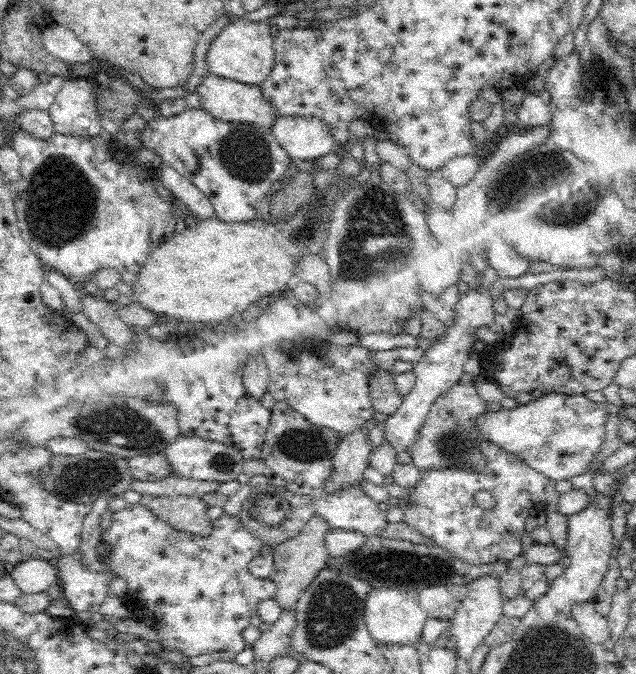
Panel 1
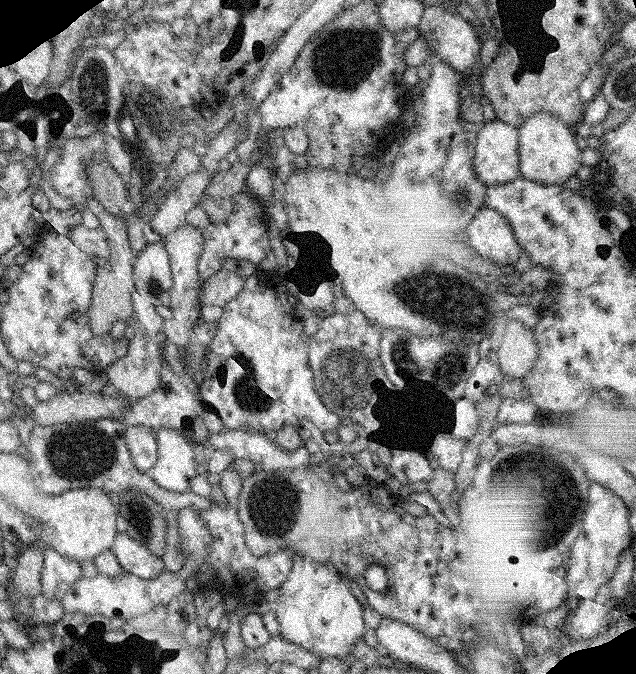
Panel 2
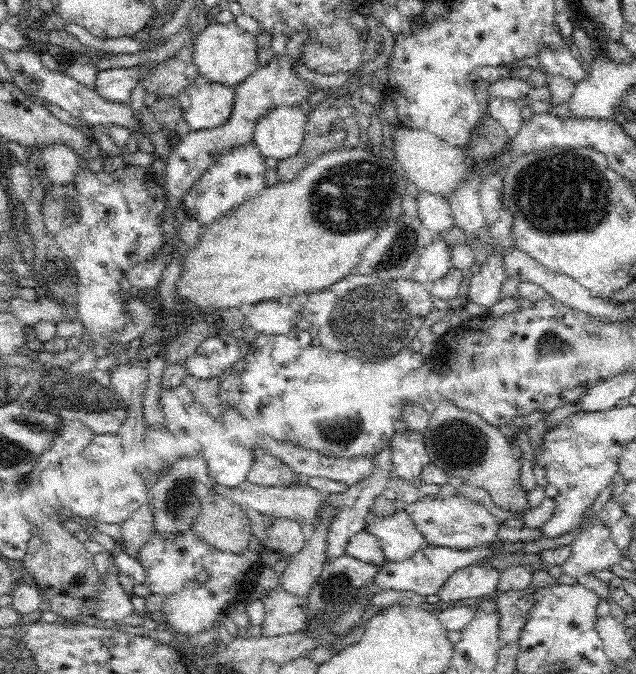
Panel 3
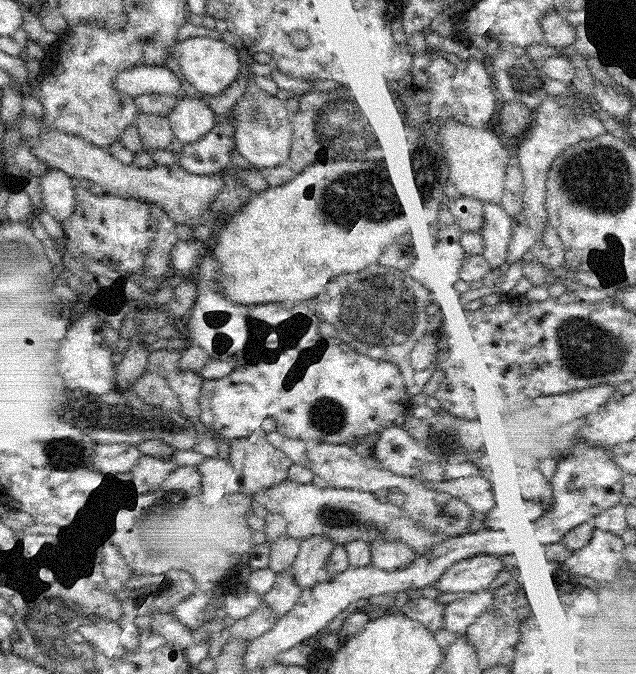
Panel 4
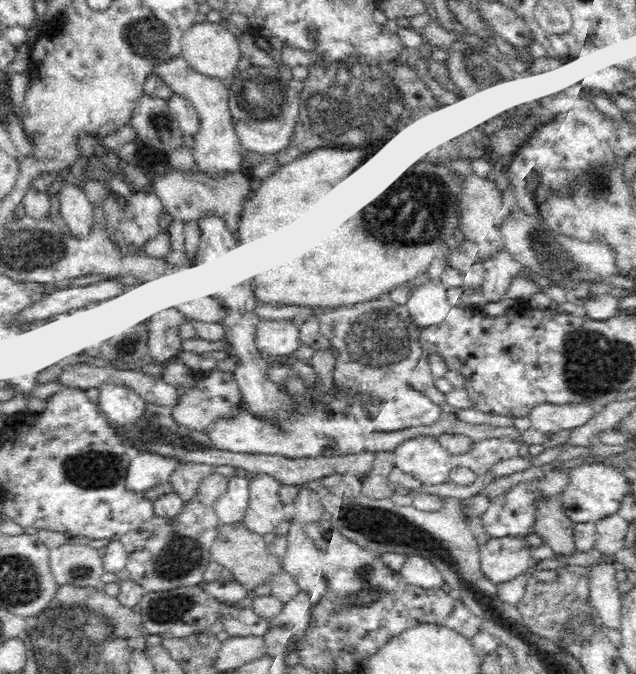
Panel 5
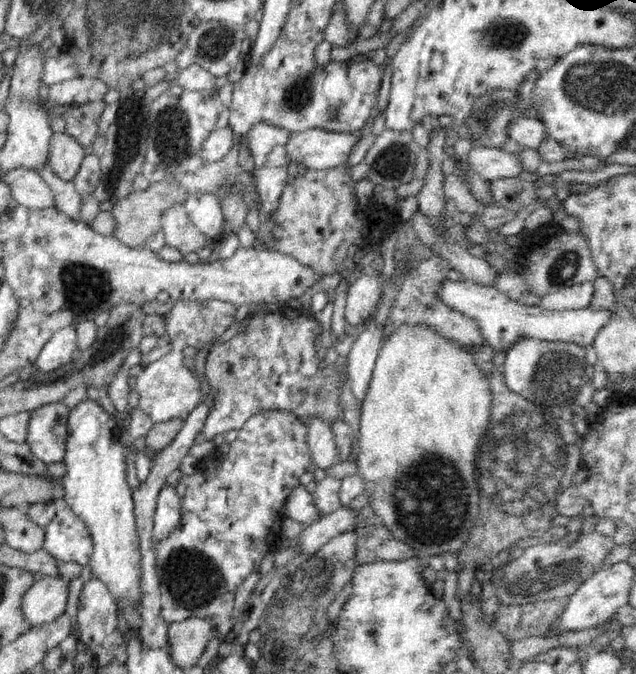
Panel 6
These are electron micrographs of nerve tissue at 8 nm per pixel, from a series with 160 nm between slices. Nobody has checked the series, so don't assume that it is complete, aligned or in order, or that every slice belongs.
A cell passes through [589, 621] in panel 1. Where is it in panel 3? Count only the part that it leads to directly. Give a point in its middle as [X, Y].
[611, 632]

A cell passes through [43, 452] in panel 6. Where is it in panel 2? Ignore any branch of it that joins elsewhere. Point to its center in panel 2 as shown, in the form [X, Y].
[134, 559]

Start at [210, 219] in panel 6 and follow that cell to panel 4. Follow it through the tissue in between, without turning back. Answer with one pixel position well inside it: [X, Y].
[216, 476]

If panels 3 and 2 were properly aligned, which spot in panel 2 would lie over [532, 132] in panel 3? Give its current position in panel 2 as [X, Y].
[585, 458]

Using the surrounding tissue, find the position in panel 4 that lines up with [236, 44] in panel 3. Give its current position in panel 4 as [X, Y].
[224, 54]

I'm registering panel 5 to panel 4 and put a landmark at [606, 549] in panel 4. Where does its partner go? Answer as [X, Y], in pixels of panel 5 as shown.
[599, 553]

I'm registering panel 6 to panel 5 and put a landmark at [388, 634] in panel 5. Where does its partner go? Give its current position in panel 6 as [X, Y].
[22, 290]

